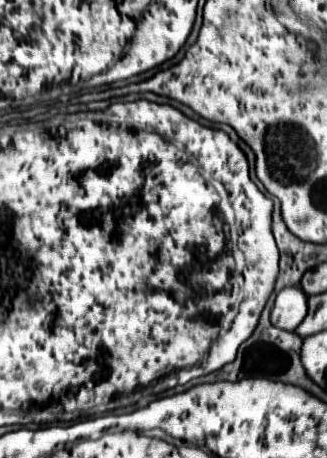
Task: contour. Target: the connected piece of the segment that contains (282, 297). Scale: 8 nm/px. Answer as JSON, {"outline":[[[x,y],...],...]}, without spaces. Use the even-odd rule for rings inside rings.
{"outline":[[[286,286],[278,292],[272,308],[272,324],[282,330],[296,330],[308,314],[308,296],[300,286]]]}

